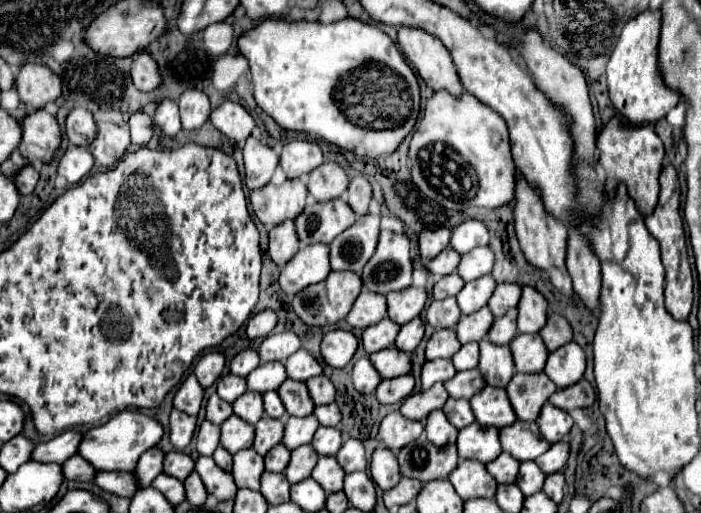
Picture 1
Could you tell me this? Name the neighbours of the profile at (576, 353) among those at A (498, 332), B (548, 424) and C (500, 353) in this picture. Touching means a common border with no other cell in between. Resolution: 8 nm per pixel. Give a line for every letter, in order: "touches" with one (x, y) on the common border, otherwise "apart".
A: apart
B: apart
C: apart

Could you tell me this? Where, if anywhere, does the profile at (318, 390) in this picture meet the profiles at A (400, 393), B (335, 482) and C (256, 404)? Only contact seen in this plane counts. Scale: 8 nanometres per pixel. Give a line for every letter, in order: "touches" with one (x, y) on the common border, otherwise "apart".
A: apart
B: apart
C: apart

